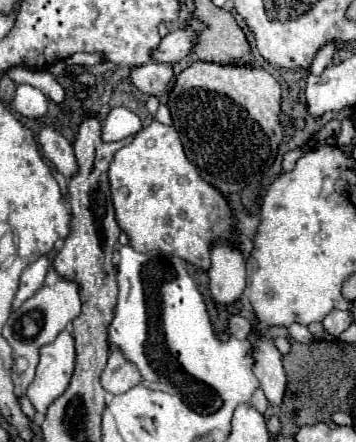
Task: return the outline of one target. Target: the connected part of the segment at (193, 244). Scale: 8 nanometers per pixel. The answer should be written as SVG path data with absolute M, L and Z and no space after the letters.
M151 122L131 144L115 152L109 166L111 194L117 224L127 232L137 252L161 250L179 256L197 268L209 268L209 250L215 242L233 242L233 218L227 200L209 186L197 168L185 158L173 126Z

